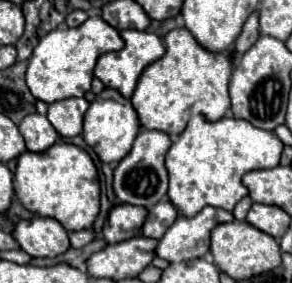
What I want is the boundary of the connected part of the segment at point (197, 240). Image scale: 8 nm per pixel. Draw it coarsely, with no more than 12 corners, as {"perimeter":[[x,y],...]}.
{"perimeter":[[223,208],[179,216],[159,240],[167,262],[203,258],[209,232],[233,222]]}

